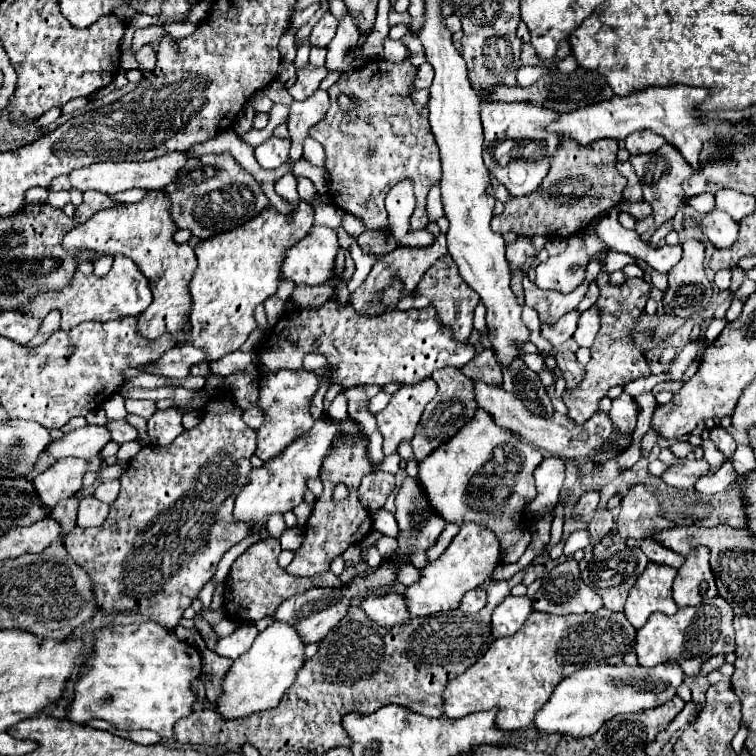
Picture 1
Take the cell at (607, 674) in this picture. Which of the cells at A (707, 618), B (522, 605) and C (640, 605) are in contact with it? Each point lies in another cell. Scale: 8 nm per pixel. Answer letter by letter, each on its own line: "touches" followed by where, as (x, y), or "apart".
A: touches (664, 663)
B: apart
C: apart

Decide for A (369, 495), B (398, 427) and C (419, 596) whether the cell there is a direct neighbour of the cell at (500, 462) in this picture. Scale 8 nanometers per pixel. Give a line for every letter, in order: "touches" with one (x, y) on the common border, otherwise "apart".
A: apart
B: apart
C: touches (483, 527)

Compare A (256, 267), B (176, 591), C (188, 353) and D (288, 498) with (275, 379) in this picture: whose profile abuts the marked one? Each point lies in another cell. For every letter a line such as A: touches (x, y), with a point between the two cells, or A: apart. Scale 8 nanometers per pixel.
A: apart
B: touches (256, 441)
C: apart
D: touches (291, 444)

